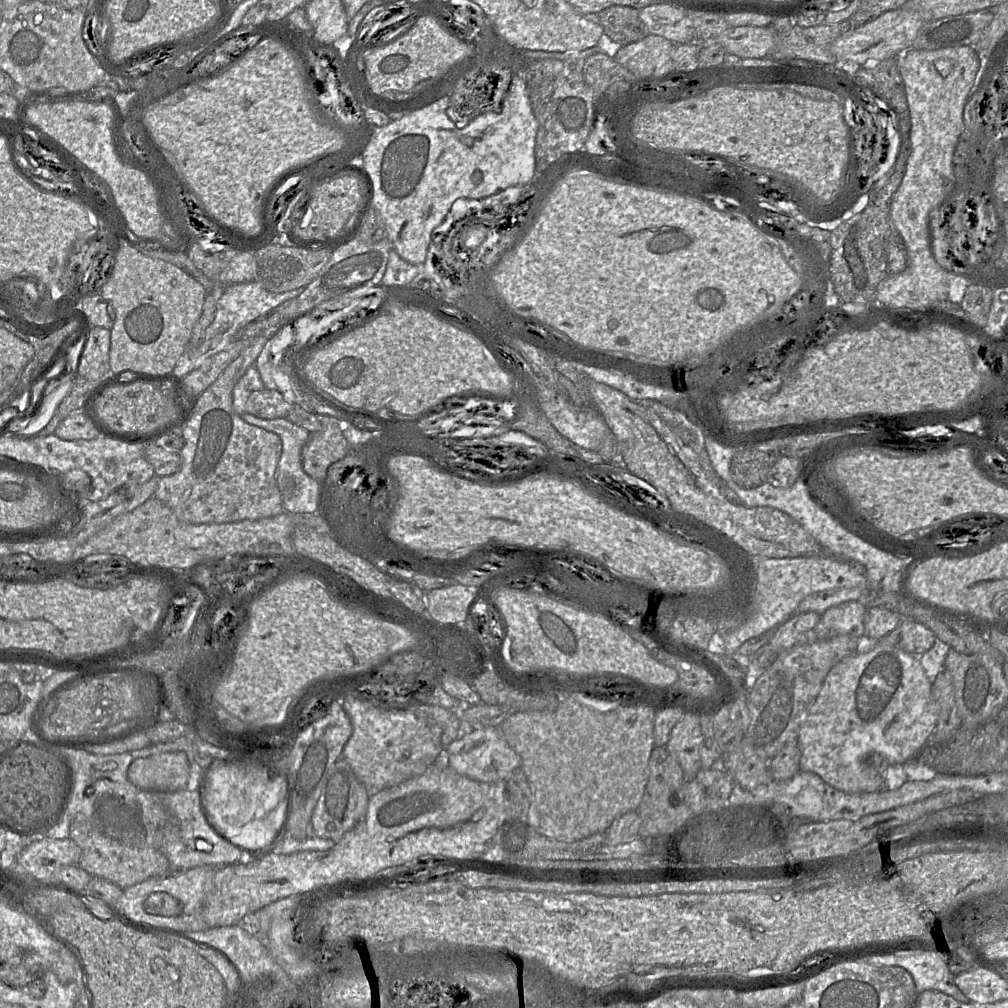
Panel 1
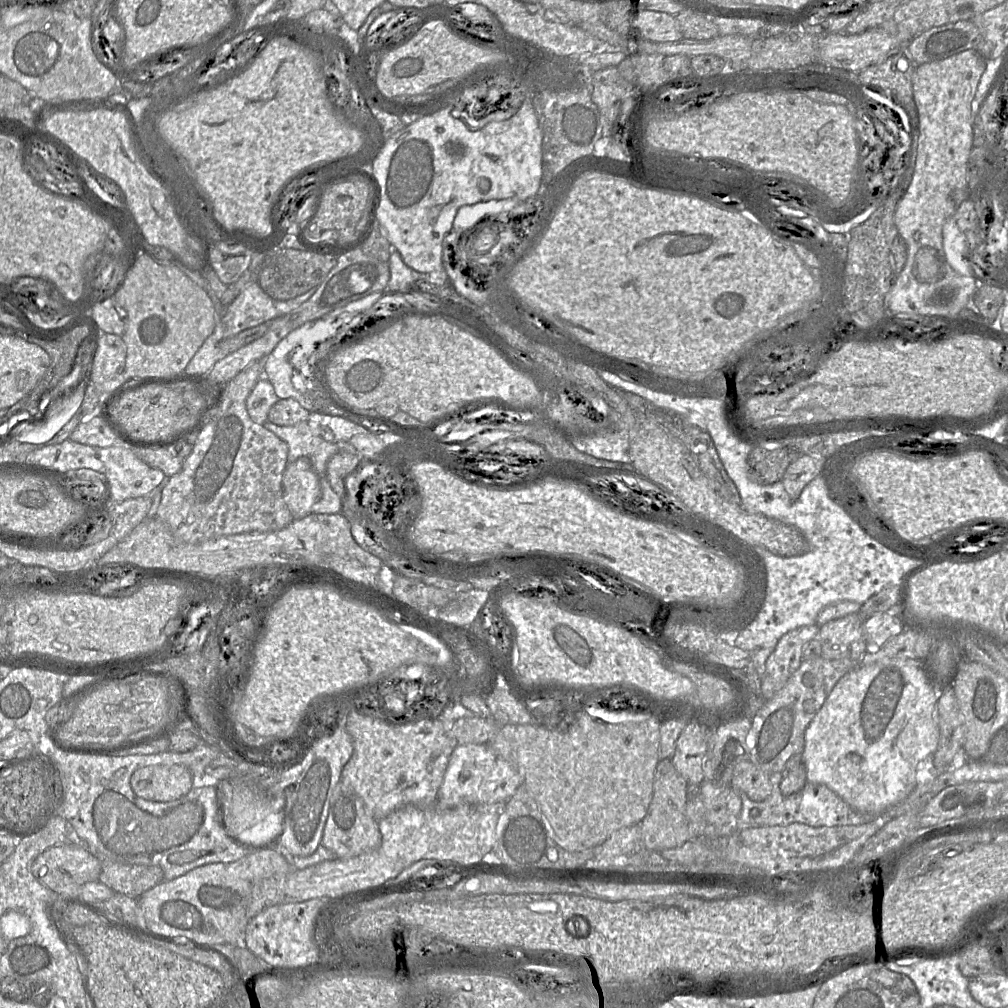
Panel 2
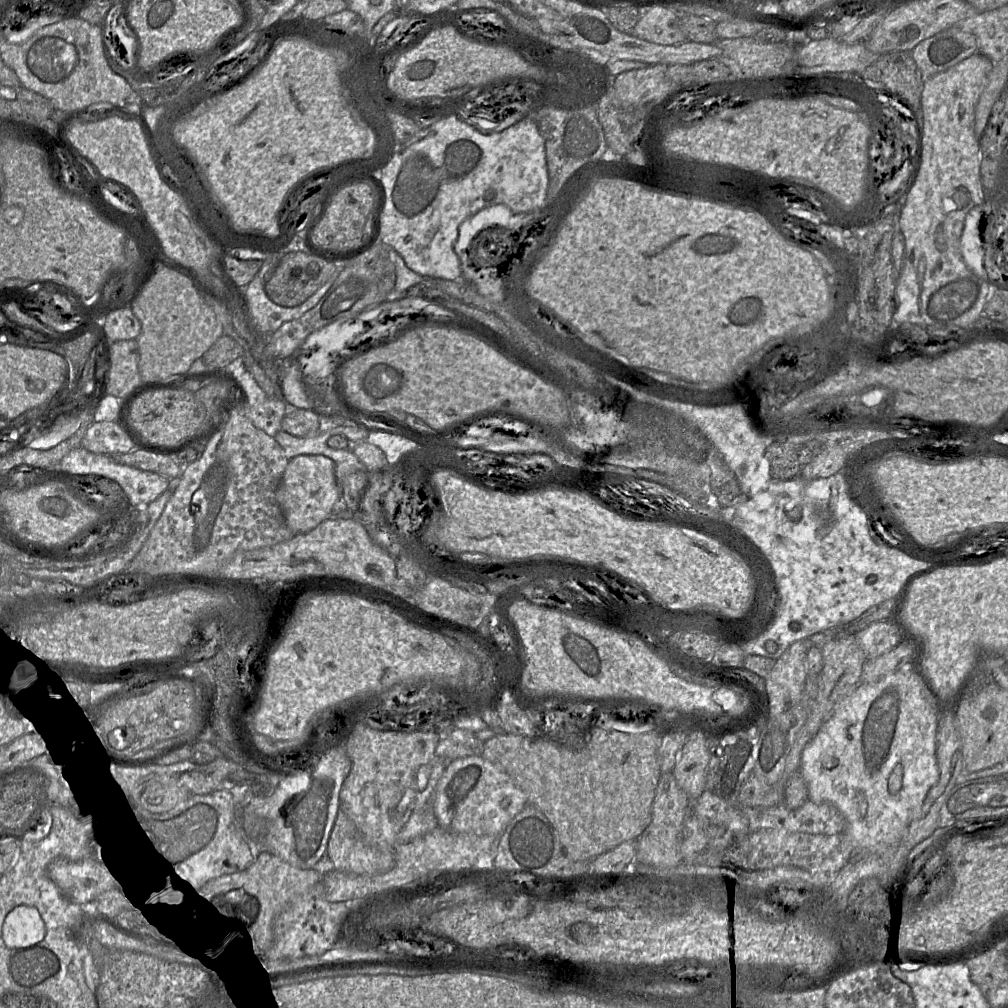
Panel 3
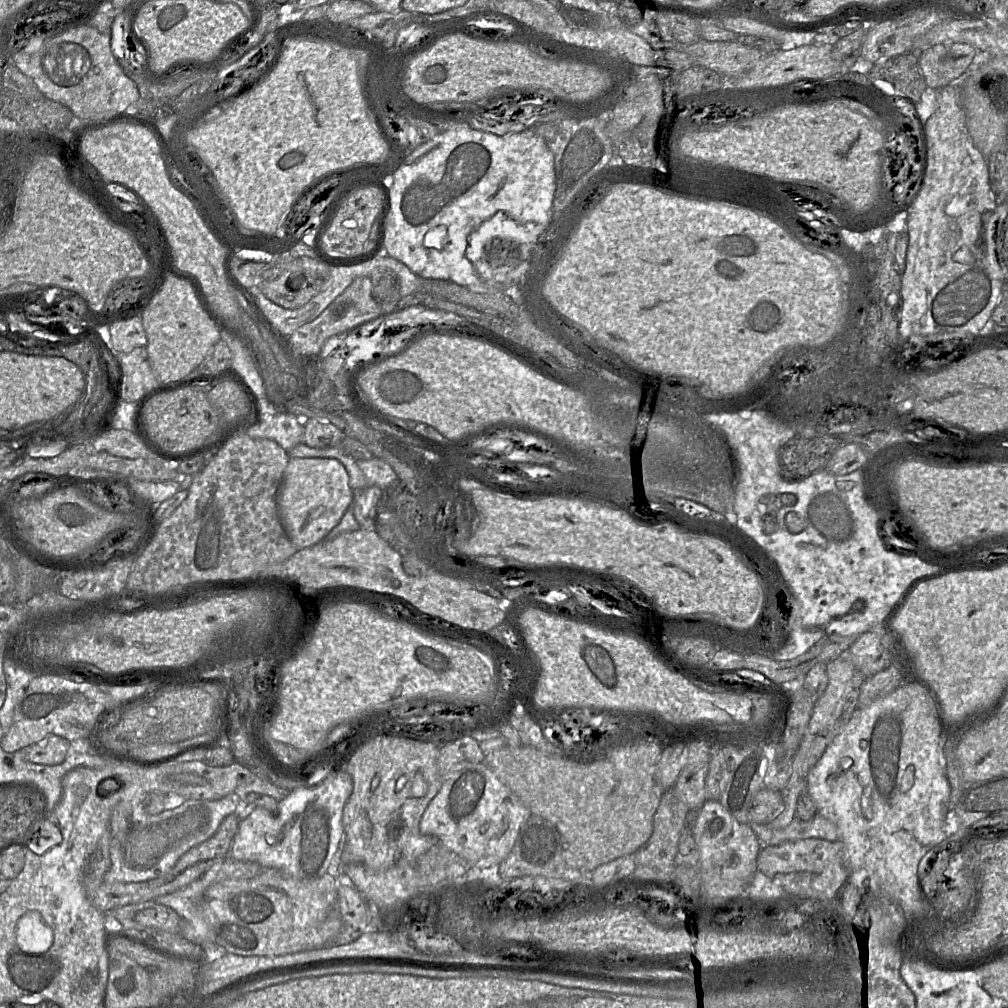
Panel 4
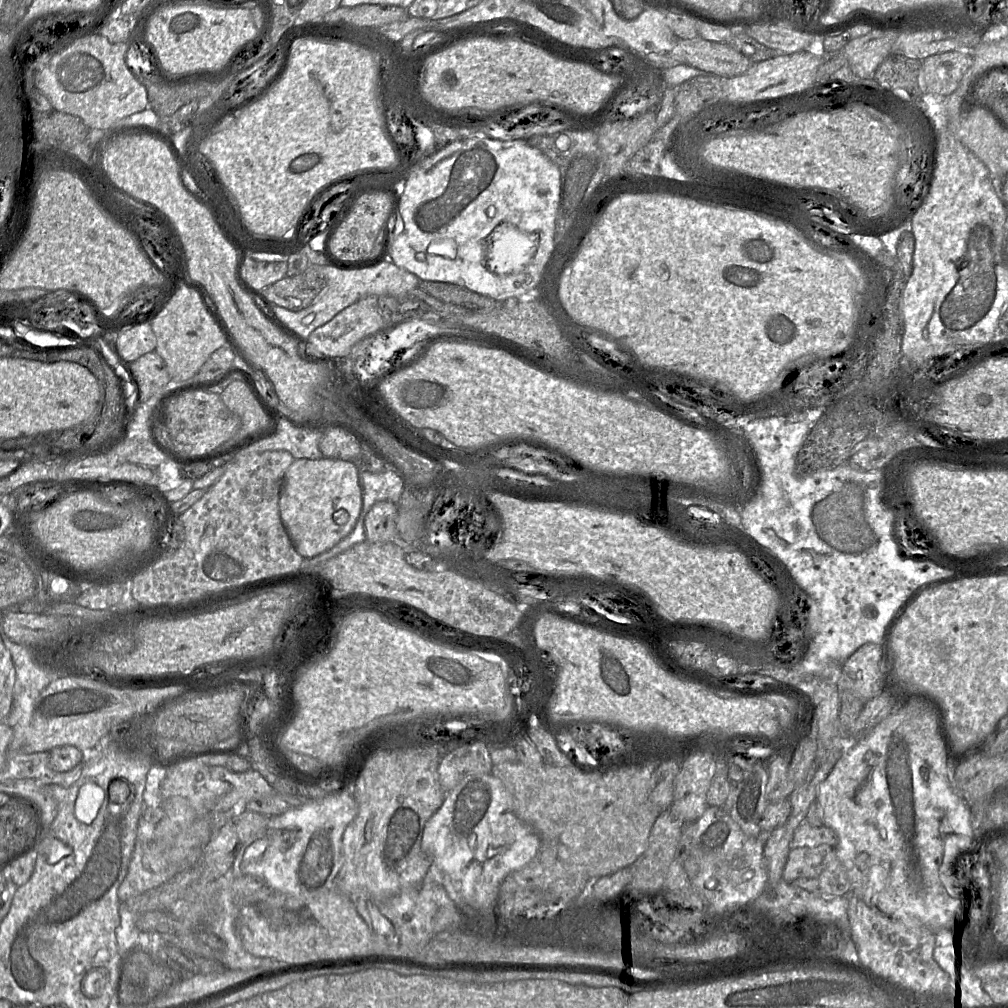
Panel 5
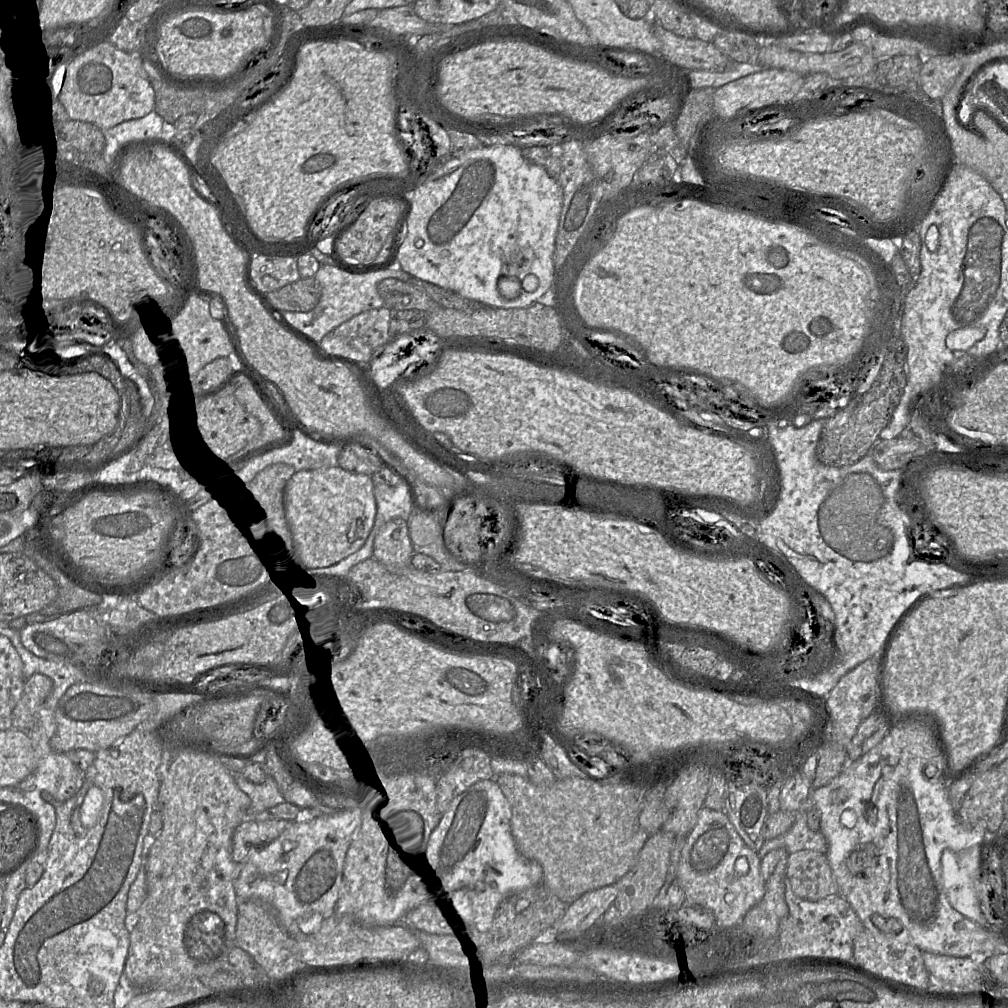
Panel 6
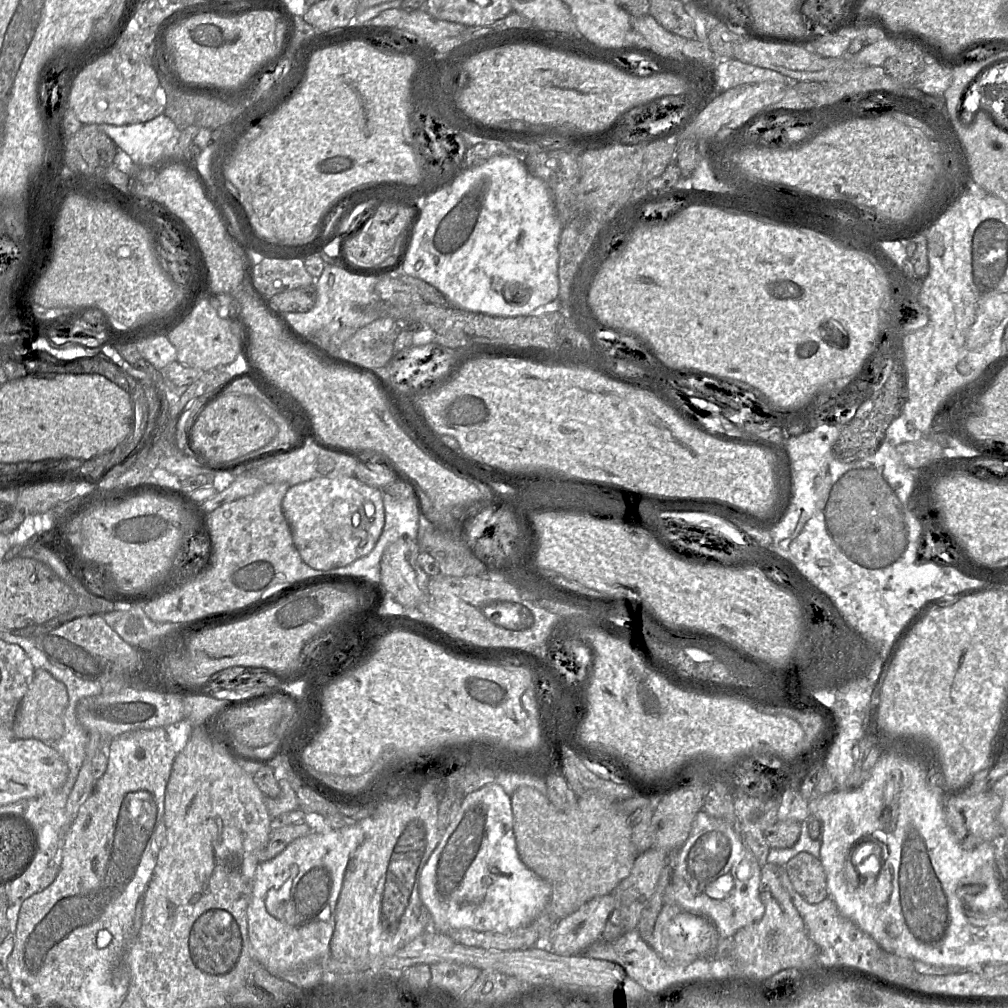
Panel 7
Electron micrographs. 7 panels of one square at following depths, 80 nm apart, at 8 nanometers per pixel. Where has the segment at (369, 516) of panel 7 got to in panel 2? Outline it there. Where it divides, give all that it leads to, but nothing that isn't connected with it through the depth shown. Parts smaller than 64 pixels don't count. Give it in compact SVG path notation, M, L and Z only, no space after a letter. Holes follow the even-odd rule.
M308 457L287 464L282 487L284 501L293 519L312 513L312 506L320 498L320 479Z

